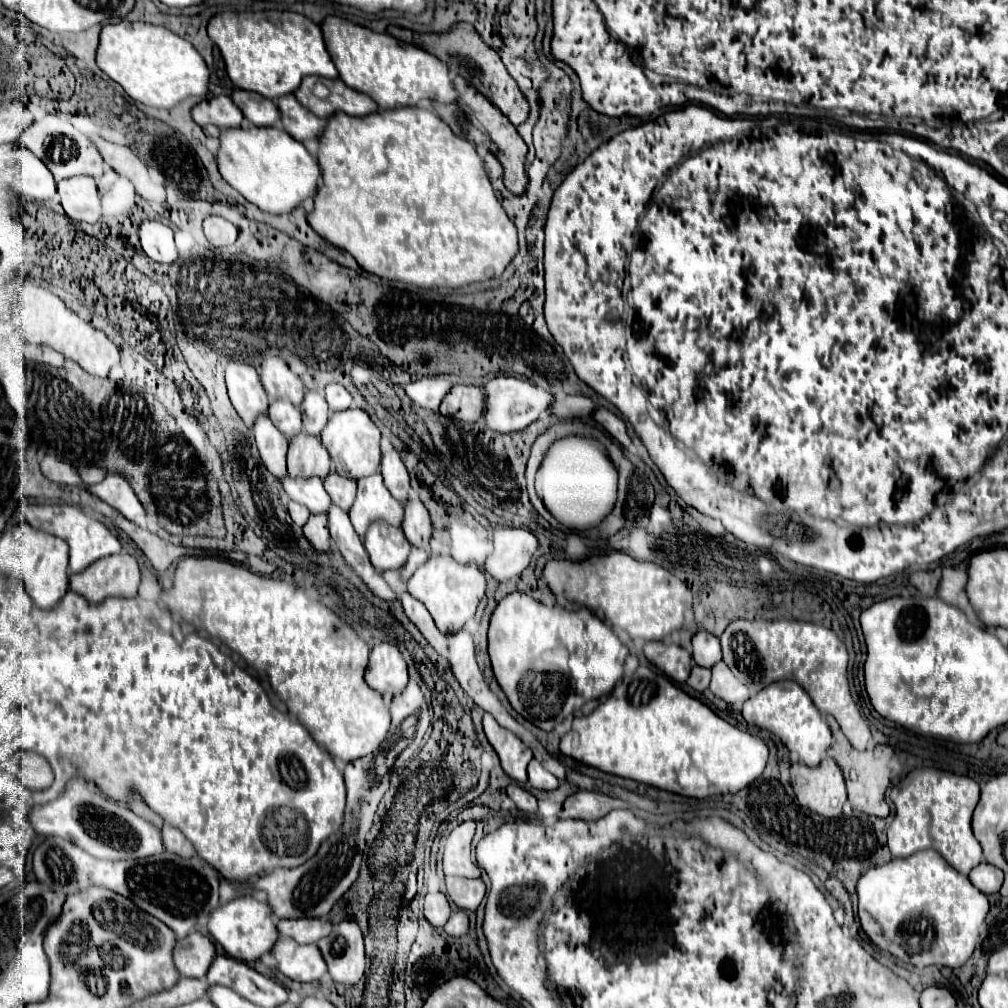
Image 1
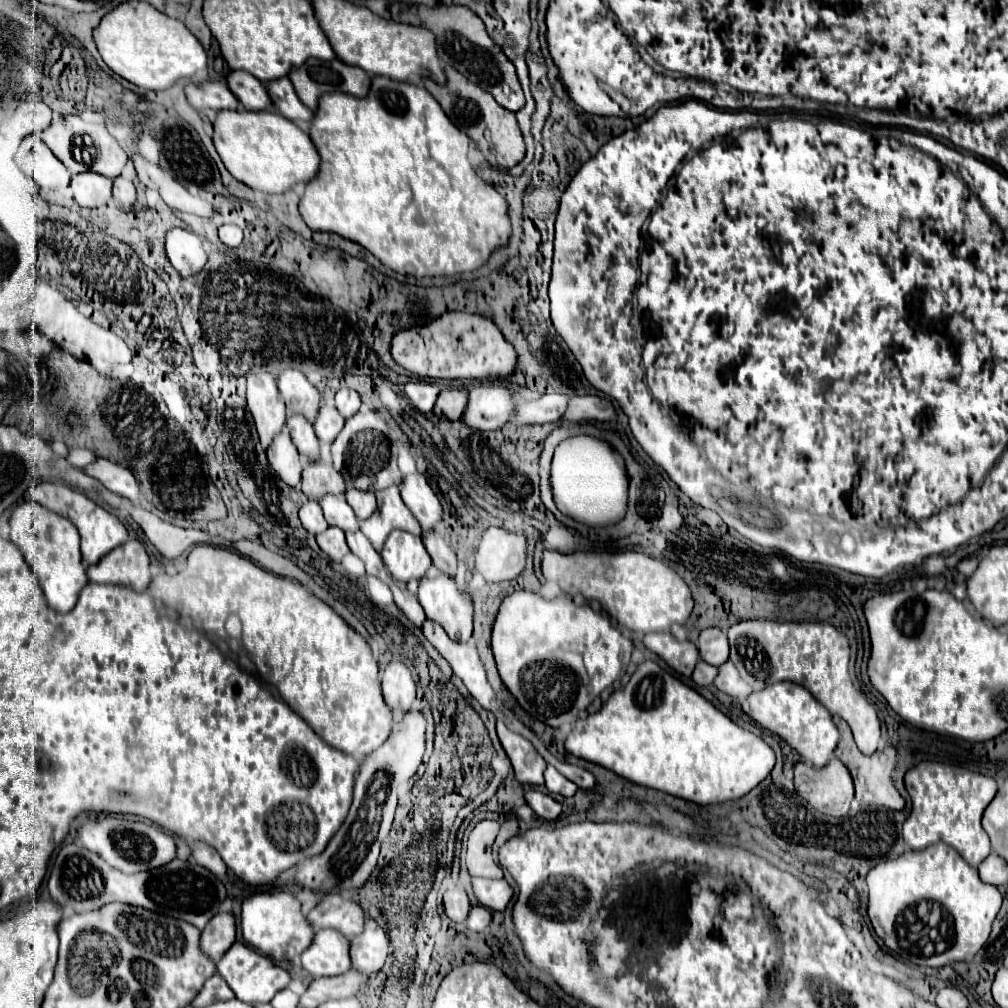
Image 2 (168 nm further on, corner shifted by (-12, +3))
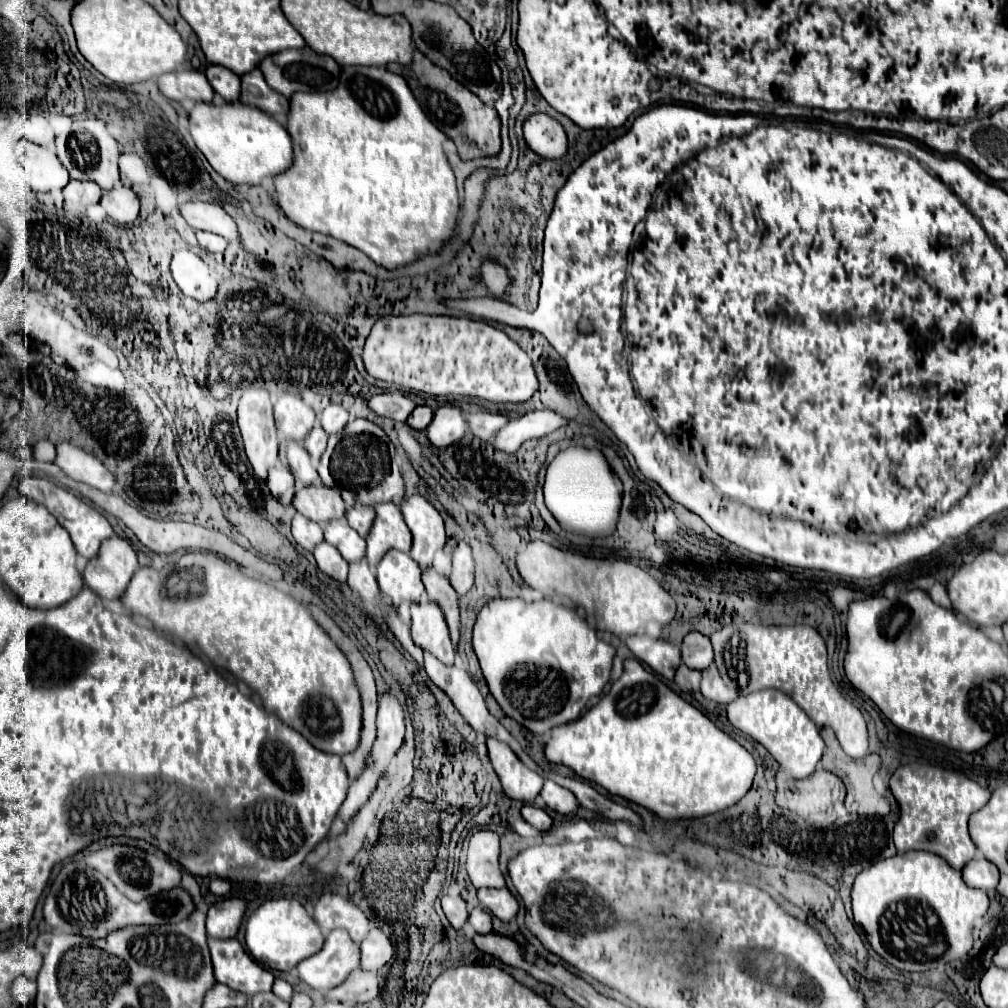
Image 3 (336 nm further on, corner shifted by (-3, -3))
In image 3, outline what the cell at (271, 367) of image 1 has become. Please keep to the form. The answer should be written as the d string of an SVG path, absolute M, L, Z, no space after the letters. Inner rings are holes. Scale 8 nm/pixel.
M284 393L274 405L276 429L284 439L304 441L314 427L314 411L302 403L300 397Z

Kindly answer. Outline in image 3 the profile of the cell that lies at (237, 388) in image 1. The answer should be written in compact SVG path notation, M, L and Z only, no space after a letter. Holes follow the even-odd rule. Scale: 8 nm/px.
M250 385L242 391L242 399L238 405L238 427L240 427L244 449L254 473L262 481L266 481L270 467L278 465L278 439L276 439L276 427L274 427L274 417L272 417L272 403L266 389Z

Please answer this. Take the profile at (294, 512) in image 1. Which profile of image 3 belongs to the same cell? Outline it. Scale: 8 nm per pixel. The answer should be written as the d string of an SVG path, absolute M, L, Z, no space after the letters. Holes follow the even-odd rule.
M296 513L294 519L292 519L292 535L294 535L296 543L302 545L302 547L308 549L308 551L314 551L314 547L324 541L322 525L318 525L318 523L306 519L306 517L300 515L300 513Z

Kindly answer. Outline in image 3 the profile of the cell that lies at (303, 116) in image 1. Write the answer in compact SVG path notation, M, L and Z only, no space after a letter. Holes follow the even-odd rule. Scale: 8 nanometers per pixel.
M258 69L250 71L250 75L242 75L240 79L242 79L242 91L240 91L242 103L254 105L274 117L288 113L288 99L278 95L278 91L274 91L272 87L268 87L264 75Z

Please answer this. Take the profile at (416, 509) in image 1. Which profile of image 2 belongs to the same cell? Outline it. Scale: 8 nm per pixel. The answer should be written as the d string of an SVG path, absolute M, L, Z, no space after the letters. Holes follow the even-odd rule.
M431 531L427 535L423 535L423 545L427 549L427 553L433 559L433 565L443 571L443 573L455 573L457 563L455 563L455 553L451 551L451 547L445 543L443 535L437 531Z

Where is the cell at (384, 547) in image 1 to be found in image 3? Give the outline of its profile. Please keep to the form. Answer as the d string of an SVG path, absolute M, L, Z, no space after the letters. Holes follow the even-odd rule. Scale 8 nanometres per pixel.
M388 551L380 561L378 569L378 585L382 595L390 597L392 605L398 607L402 601L418 603L424 585L420 579L420 567L408 553L402 551Z

